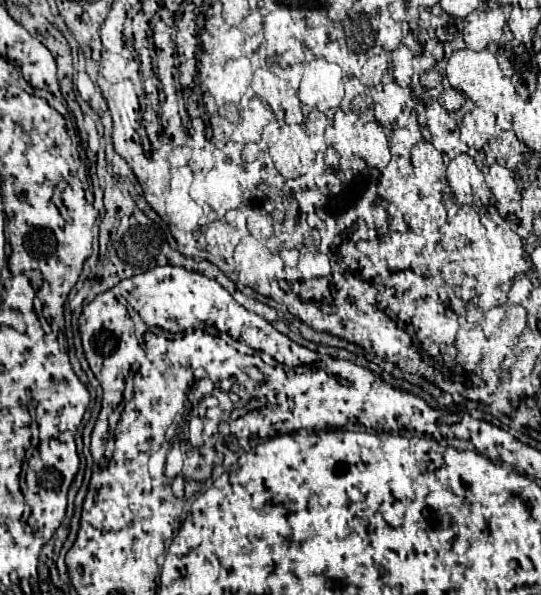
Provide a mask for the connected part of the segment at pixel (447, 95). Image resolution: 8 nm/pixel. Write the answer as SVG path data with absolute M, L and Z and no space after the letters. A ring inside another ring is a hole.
M453 88L444 89L439 98L440 104L448 111L456 111L462 107L465 97Z

